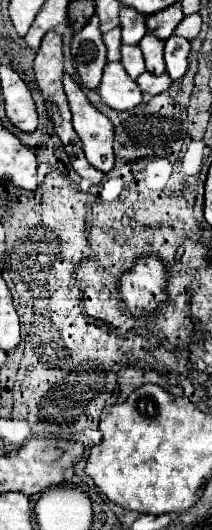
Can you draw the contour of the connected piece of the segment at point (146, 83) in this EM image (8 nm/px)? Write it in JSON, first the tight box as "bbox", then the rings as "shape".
{"bbox":[137,72,171,102],"shape":[[[143,72],[139,78],[137,78],[137,84],[143,92],[143,102],[149,102],[153,96],[165,92],[169,86],[171,86],[171,78],[169,74],[161,74],[161,76],[153,76],[149,72]]]}

